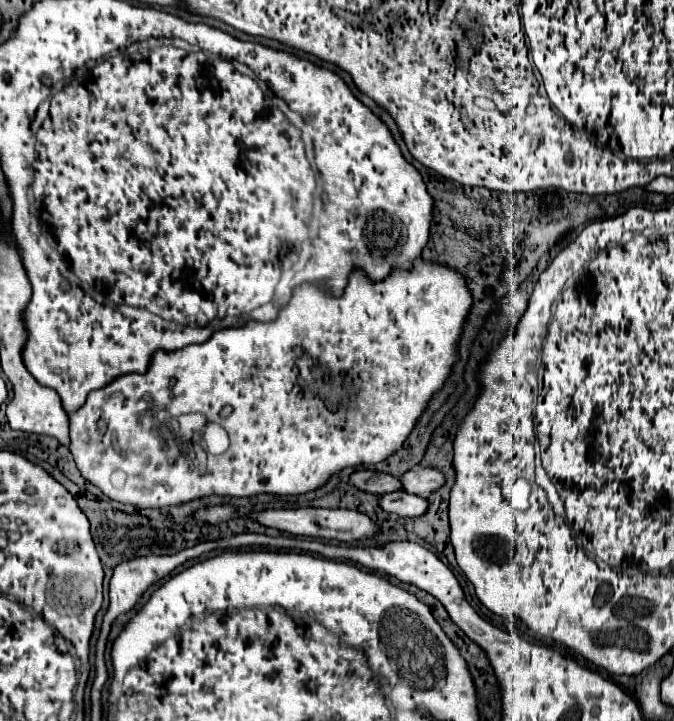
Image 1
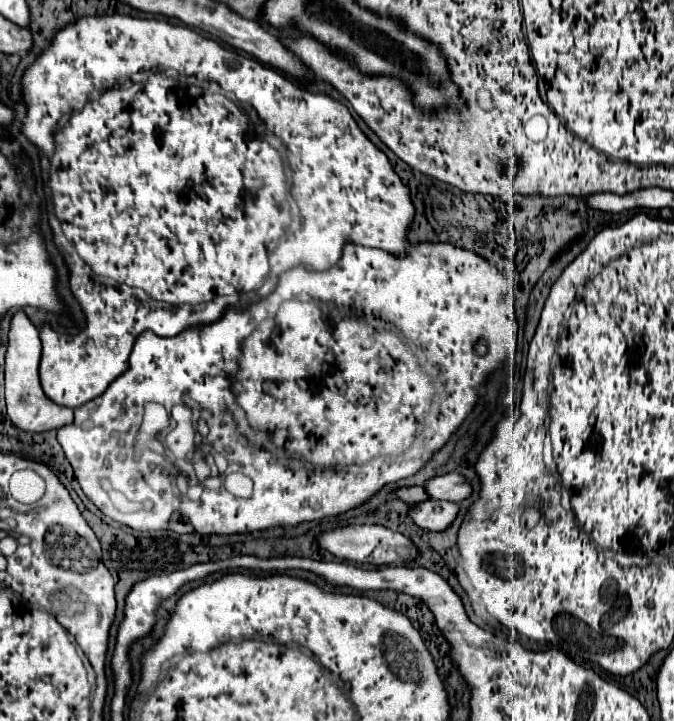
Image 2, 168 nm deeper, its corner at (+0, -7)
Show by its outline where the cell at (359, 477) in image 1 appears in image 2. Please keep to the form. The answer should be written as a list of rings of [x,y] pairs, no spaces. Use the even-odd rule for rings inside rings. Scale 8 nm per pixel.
[[[400,487],[400,489],[394,489],[394,495],[408,505],[416,505],[416,503],[428,499],[428,495],[422,487]]]

